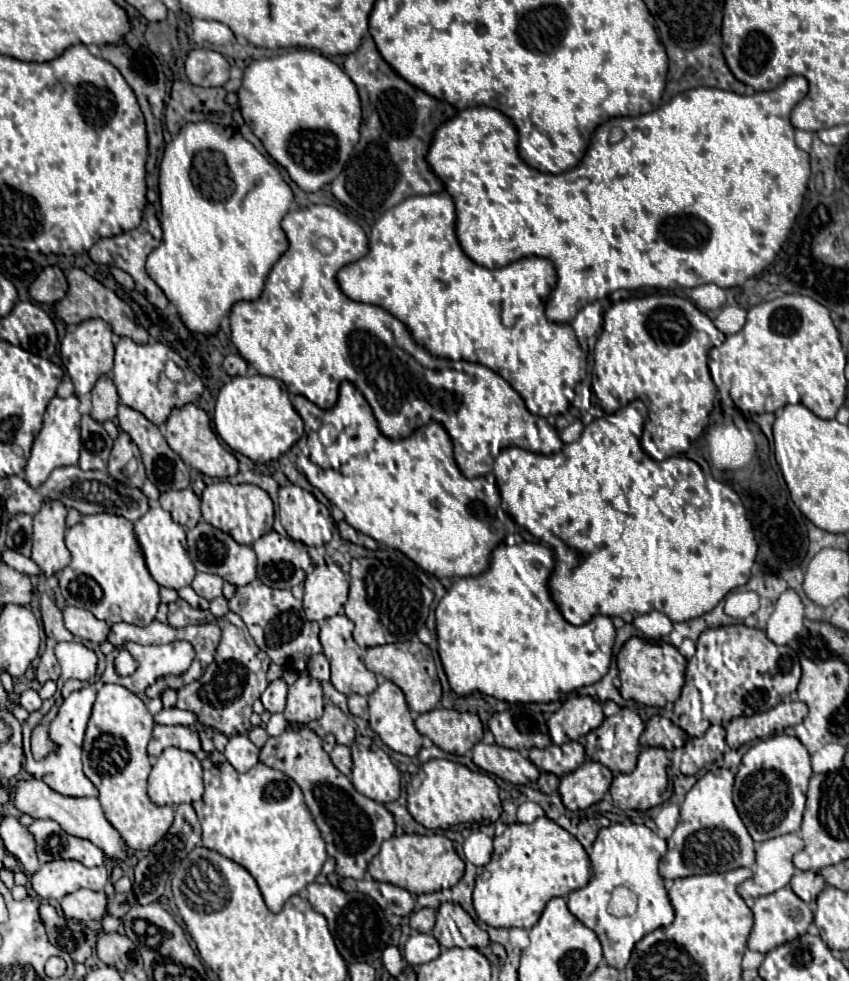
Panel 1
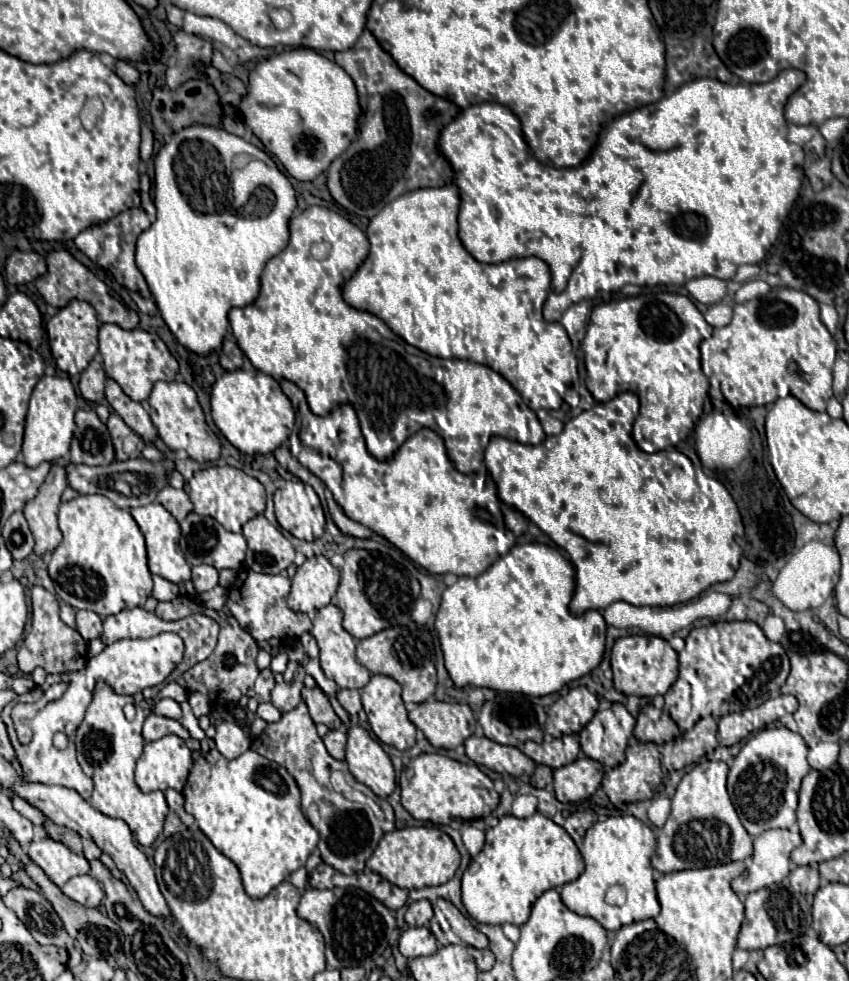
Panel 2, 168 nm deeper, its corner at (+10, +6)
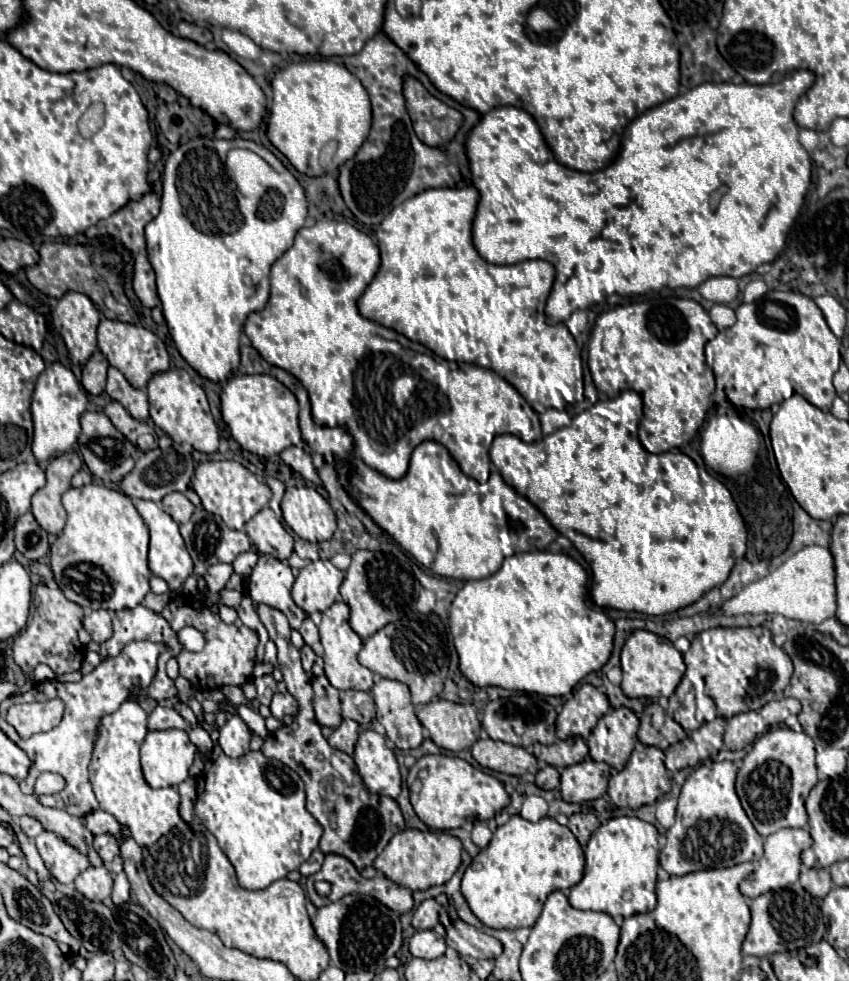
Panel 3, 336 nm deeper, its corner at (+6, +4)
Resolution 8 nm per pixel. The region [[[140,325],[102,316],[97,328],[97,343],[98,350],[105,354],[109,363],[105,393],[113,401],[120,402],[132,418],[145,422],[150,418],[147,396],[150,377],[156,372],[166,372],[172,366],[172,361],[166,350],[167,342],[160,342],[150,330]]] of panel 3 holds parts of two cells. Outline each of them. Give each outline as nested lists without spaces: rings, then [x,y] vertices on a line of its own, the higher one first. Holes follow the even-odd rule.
[[[101,317],[97,328],[99,351],[105,354],[109,367],[114,367],[124,374],[126,380],[136,388],[147,389],[152,374],[166,372],[172,366],[167,352],[167,342],[160,342],[150,330],[142,328],[141,323],[126,323],[121,319]]]
[[[109,367],[107,371],[105,393],[113,401],[120,402],[132,418],[142,422],[150,418],[147,389],[132,386],[124,374],[114,367]]]

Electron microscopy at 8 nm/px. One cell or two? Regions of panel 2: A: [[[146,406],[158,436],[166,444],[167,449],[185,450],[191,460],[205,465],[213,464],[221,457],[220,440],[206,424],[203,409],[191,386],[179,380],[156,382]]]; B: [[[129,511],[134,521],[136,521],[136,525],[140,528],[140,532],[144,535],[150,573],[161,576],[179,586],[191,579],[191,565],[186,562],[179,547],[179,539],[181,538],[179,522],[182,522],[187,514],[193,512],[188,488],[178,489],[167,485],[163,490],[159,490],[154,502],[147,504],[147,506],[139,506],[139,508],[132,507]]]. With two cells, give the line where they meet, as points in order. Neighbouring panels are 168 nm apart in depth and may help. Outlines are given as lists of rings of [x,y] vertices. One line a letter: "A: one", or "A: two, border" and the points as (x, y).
A: one
B: two, border (155, 501), (167, 511), (178, 522)

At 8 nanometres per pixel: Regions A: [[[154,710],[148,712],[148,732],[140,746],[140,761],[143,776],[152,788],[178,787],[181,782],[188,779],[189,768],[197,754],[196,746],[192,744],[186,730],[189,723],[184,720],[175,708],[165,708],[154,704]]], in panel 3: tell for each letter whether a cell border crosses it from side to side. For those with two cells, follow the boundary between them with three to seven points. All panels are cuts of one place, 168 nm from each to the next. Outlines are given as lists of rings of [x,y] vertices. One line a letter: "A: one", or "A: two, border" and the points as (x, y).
A: two, border (149, 729), (175, 727), (185, 731)

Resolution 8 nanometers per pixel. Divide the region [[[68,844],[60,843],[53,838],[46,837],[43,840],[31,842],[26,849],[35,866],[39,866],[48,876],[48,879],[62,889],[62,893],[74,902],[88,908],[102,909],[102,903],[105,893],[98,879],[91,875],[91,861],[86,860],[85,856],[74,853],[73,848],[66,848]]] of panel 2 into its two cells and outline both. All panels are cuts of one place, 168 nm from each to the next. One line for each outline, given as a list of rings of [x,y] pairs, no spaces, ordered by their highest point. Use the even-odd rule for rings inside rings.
[[[46,837],[39,841],[33,840],[26,849],[32,863],[39,866],[48,879],[61,889],[76,876],[91,875],[91,861],[74,853],[72,847],[68,850],[67,846],[66,843]]]
[[[80,875],[68,880],[62,893],[74,902],[88,908],[102,909],[105,893],[98,879],[92,875]]]

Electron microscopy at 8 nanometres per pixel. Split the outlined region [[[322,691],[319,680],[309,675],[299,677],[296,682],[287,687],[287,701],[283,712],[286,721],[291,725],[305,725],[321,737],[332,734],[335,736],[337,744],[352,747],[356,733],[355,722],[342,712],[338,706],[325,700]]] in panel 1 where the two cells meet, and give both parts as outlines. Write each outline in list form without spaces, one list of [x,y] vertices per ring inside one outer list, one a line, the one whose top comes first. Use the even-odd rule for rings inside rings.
[[[299,677],[287,687],[287,701],[283,712],[286,721],[291,725],[305,725],[322,716],[325,697],[319,680],[310,677]]]
[[[325,701],[323,714],[318,720],[306,723],[307,728],[313,729],[319,736],[323,737],[332,734],[336,738],[337,744],[352,747],[355,740],[356,725],[351,717],[342,712],[338,706]]]

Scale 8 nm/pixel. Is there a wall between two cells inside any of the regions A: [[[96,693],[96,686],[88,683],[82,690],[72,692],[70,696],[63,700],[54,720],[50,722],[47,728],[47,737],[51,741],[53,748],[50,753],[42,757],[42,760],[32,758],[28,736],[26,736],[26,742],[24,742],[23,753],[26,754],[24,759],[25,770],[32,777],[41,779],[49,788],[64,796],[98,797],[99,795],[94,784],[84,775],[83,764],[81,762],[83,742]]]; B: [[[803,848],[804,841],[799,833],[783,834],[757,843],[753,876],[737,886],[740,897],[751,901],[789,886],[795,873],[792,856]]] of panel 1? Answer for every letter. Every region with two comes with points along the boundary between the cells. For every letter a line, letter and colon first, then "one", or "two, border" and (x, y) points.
A: one
B: one

